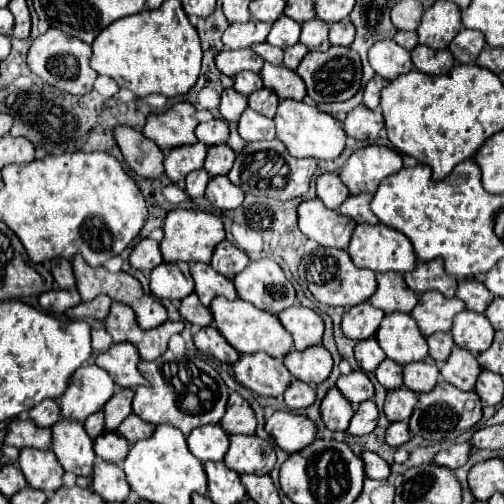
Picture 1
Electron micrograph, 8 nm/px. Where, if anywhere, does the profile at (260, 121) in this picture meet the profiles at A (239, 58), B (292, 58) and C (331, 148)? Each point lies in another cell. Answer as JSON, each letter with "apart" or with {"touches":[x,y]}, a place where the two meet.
{"A":"apart","B":"apart","C":{"touches":[275,127]}}

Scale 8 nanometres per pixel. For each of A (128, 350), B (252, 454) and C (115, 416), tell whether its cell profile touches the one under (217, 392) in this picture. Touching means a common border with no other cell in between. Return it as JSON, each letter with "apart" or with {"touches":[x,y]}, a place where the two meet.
{"A":{"touches":[142,376]},"B":"apart","C":{"touches":[131,401]}}

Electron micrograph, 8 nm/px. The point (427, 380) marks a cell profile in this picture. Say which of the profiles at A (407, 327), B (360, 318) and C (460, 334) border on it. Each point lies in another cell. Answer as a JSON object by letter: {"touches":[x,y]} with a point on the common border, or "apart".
{"A":{"touches":[416,361]},"B":"apart","C":"apart"}

